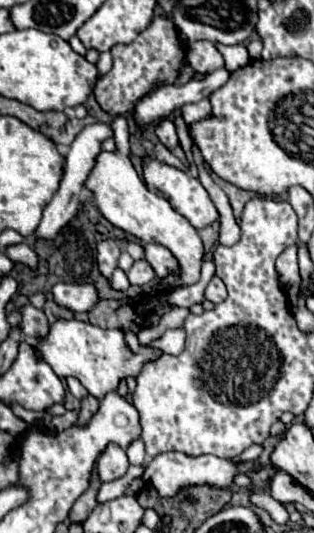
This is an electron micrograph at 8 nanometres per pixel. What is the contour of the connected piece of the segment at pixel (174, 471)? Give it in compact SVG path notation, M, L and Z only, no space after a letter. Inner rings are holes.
M164 452L144 466L146 466L146 472L142 478L150 482L160 492L160 496L168 498L168 496L174 496L180 488L186 488L192 484L210 484L216 488L232 486L232 476L236 472L248 472L250 464L232 464L230 460L218 458L218 456L184 456L184 452Z

